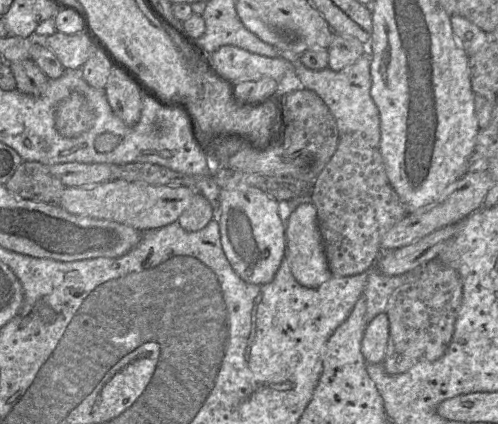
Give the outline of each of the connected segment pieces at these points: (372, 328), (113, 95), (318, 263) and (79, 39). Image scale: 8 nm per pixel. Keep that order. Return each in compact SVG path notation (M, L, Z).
M386 313L375 316L365 327L361 353L368 364L381 364L389 337L389 319Z
M112 65L105 93L113 113L125 125L135 126L141 117L141 90L132 76L121 66Z
M311 201L298 204L285 222L286 258L296 281L304 287L316 288L329 280L332 273L328 266L318 225L317 209Z
M56 31L42 41L66 69L81 68L94 50L89 39L82 32L64 34Z

